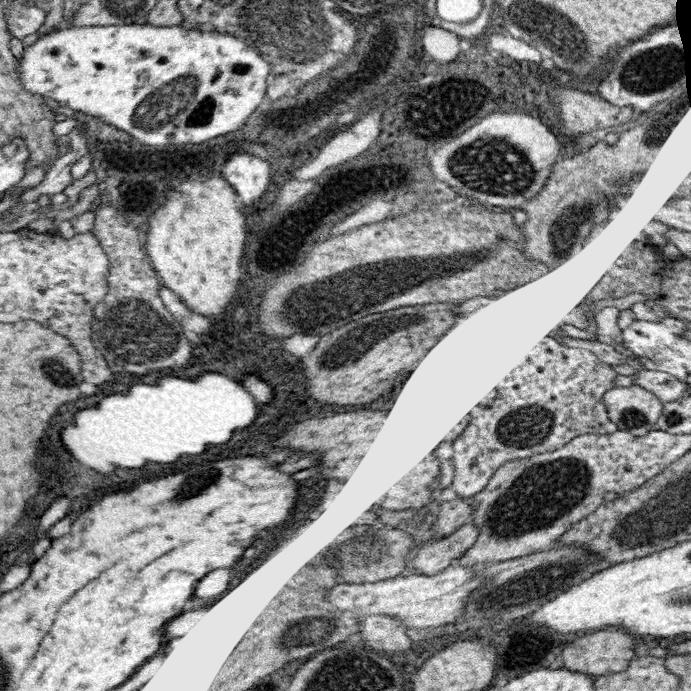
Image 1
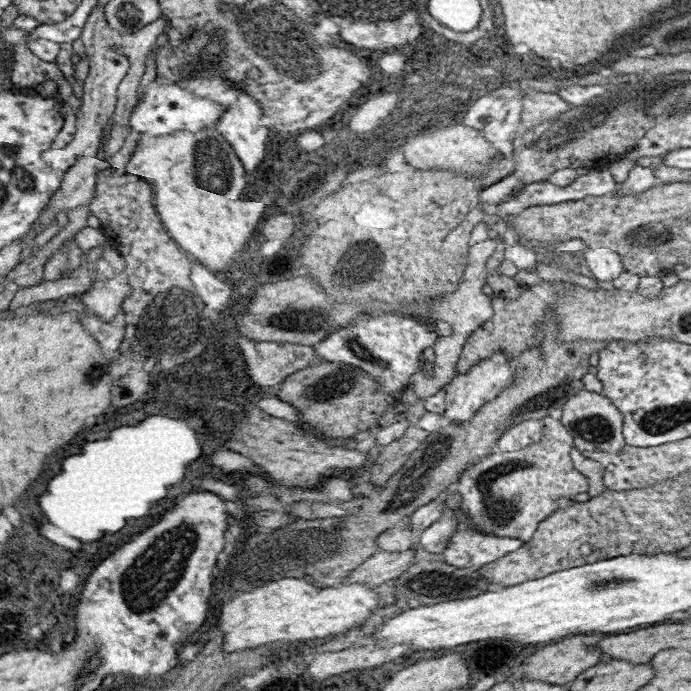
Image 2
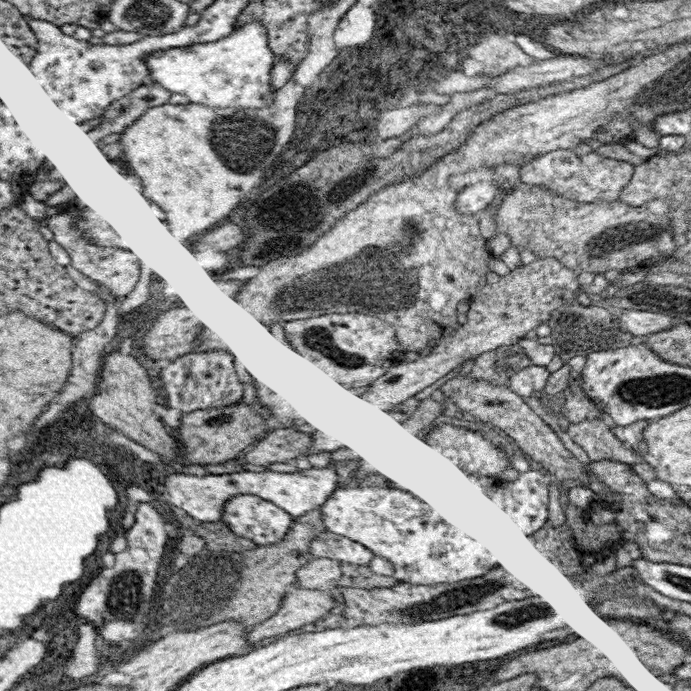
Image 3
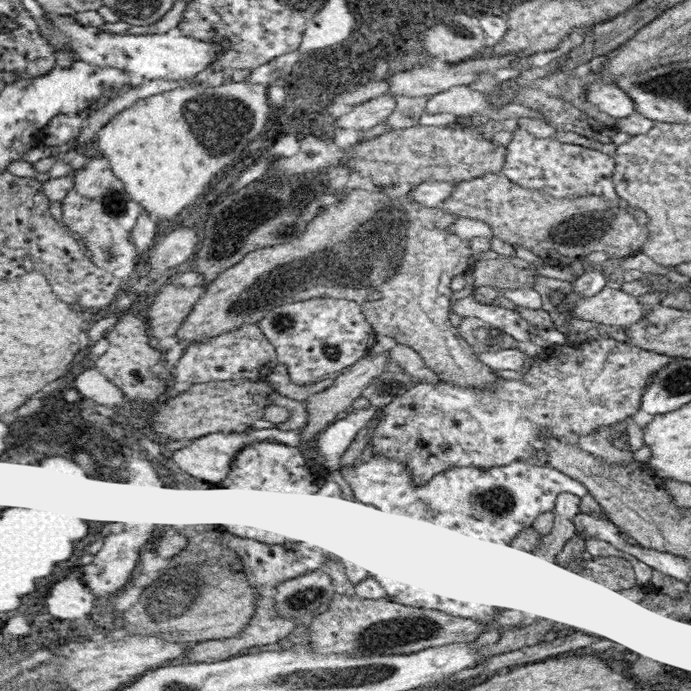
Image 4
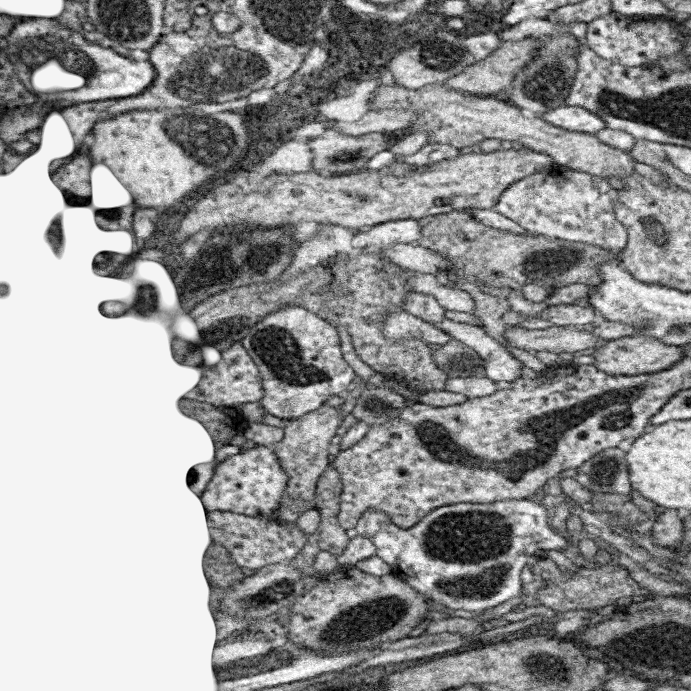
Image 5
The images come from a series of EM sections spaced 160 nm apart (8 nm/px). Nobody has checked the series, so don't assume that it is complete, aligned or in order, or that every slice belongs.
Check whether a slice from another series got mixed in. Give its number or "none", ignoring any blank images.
none

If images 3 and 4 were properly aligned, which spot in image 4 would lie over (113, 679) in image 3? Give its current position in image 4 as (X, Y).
(99, 660)

